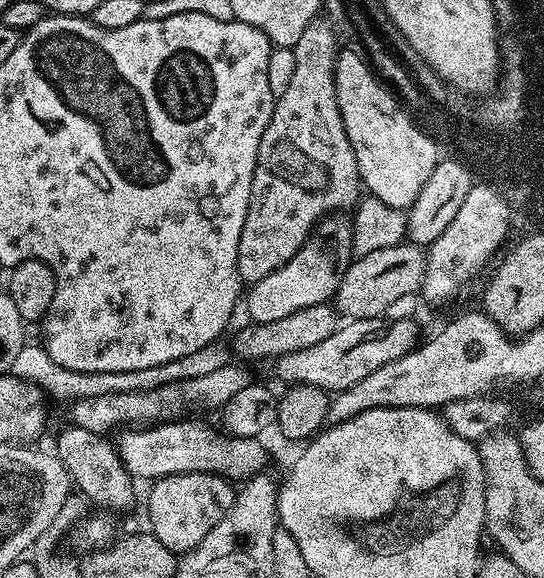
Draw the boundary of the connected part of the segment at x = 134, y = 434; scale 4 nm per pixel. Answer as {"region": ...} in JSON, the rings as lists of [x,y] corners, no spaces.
{"region":[[[190,419],[169,420],[167,424],[131,426],[117,433],[118,456],[135,481],[153,482],[176,474],[213,472],[215,476],[224,476],[231,482],[245,482],[267,471],[266,448],[261,444],[261,439],[231,434],[221,436],[208,425]]]}

